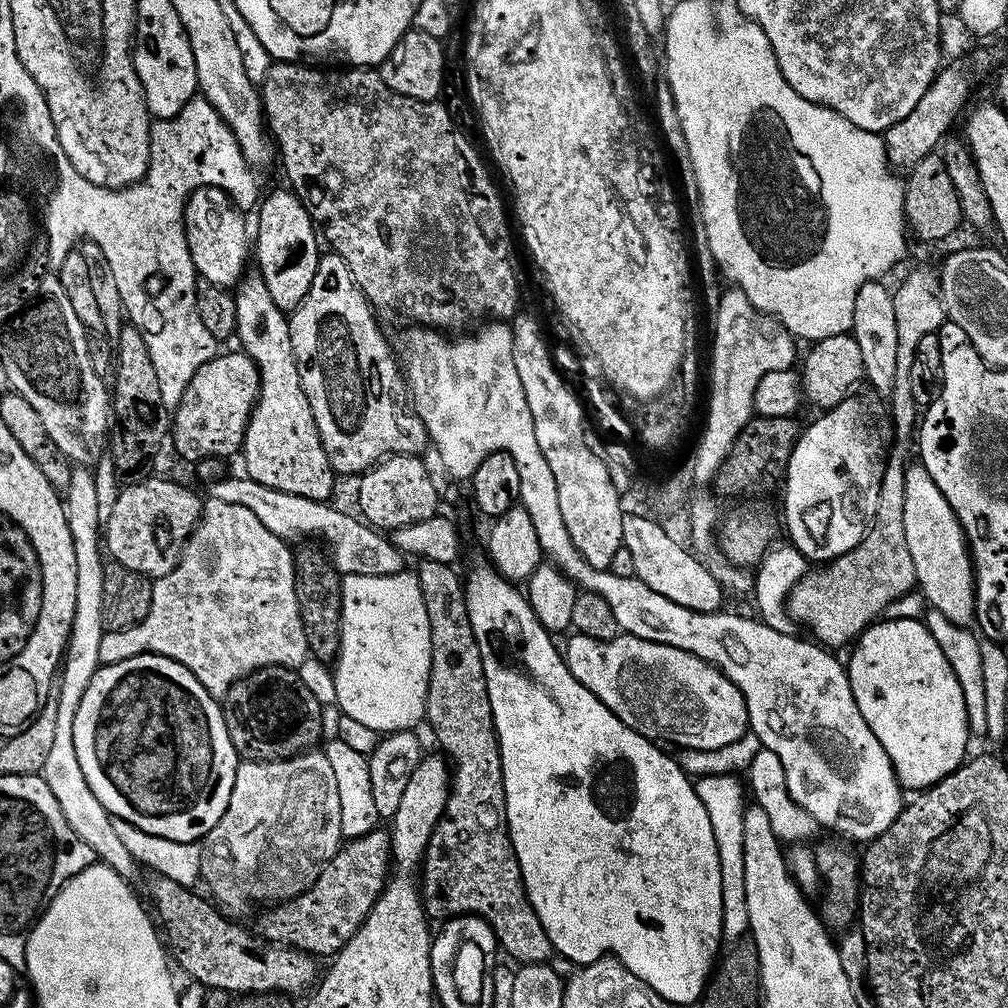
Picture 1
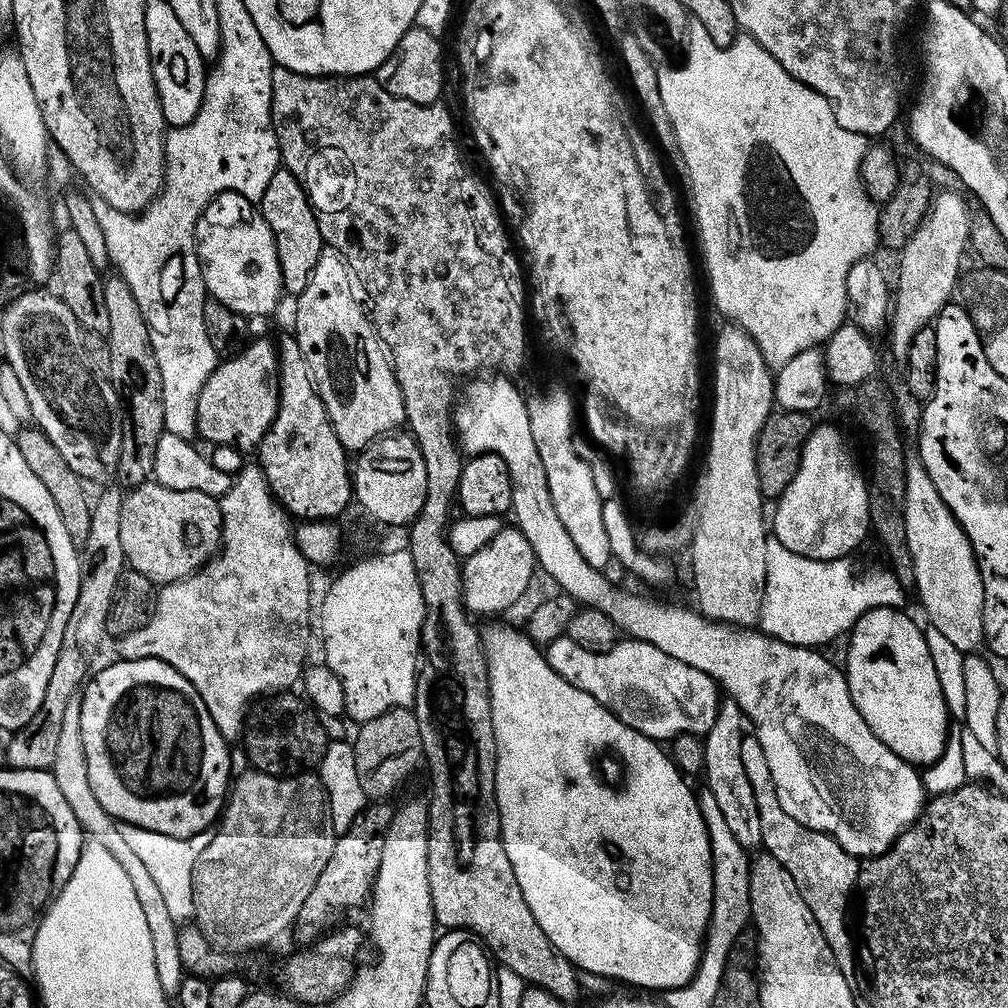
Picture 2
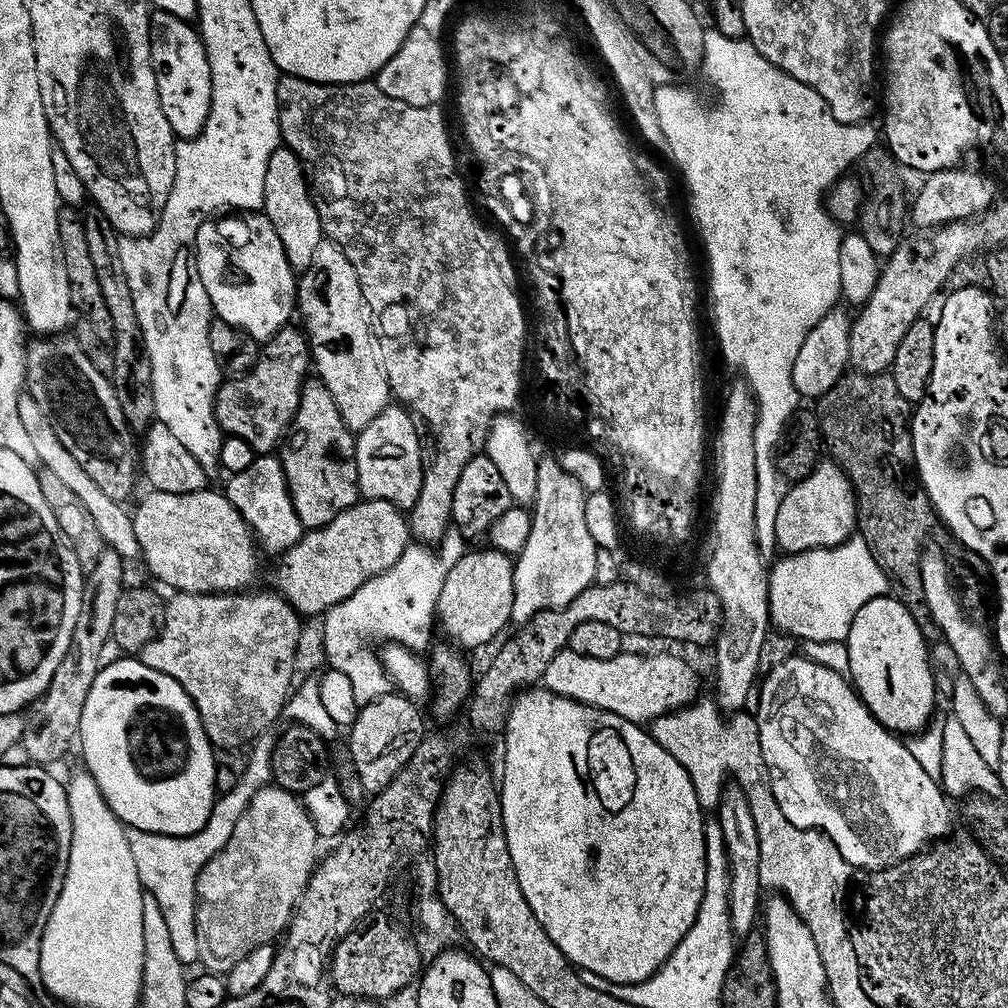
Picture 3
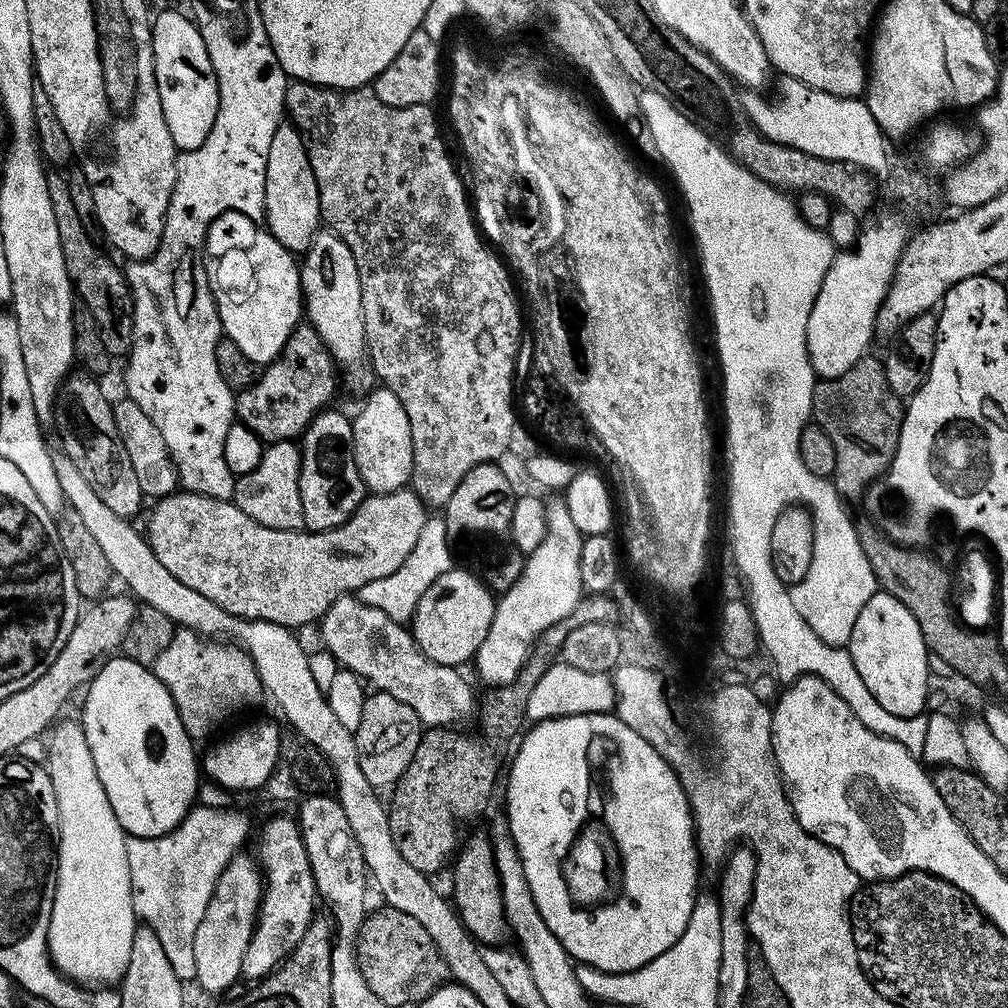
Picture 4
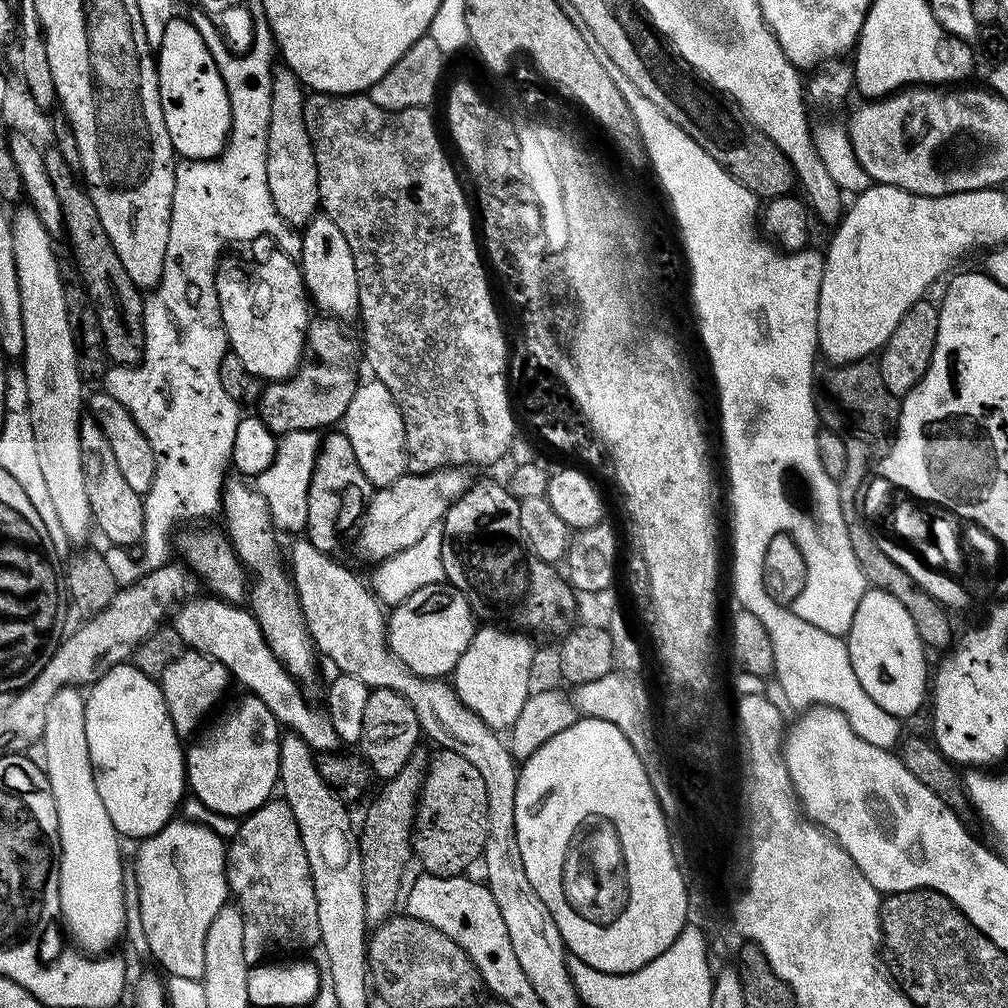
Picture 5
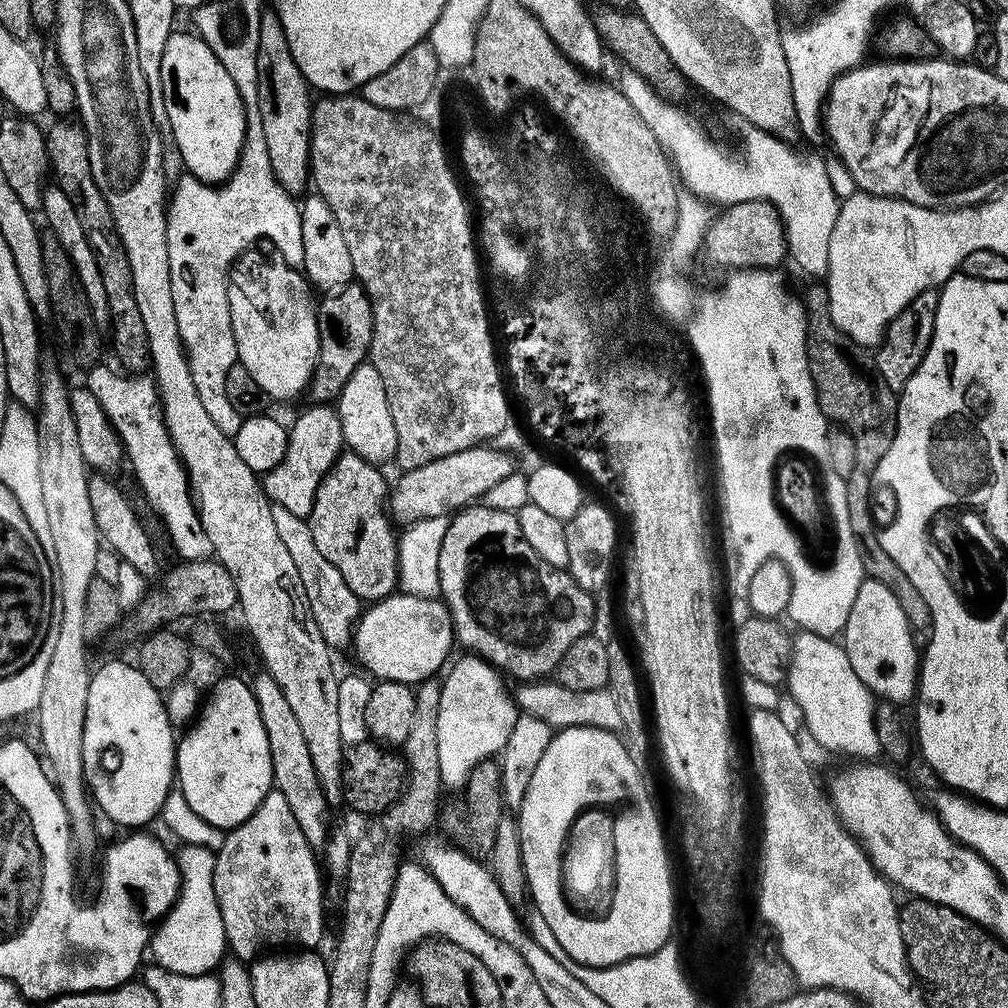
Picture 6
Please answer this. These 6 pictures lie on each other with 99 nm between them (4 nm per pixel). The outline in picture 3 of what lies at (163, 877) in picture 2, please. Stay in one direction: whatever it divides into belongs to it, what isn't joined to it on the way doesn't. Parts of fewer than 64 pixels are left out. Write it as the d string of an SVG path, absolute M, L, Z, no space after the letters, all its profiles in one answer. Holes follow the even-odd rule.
M250 761L238 775L237 784L232 790L221 793L212 807L210 818L202 830L194 835L170 836L155 835L137 828L128 828L126 840L130 845L130 854L138 869L141 885L153 896L158 906L162 906L162 918L166 918L166 926L170 926L170 942L173 943L174 954L186 966L195 965L198 961L198 938L196 937L196 882L201 866L205 865L224 848L238 824L238 818L246 810L246 806L257 794L258 790L267 787L272 779L271 767L258 768L256 761Z

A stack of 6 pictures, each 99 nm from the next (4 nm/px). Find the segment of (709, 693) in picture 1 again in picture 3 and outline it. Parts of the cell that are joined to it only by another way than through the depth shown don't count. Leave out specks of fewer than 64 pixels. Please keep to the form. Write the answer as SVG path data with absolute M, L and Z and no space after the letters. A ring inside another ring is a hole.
M563 648L546 666L543 687L549 692L601 708L626 718L631 724L647 725L657 716L676 712L696 700L698 677L678 657L668 653L640 656L638 653L620 651L614 658L586 658Z

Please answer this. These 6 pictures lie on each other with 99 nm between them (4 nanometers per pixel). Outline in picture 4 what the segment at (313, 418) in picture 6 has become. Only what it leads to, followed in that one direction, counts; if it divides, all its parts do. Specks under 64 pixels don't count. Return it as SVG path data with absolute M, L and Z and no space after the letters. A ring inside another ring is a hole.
M291 440L274 442L265 447L262 454L262 462L250 474L236 477L236 491L234 493L234 502L254 522L262 522L268 528L277 528L278 530L290 530L298 532L304 528L304 511L302 510L302 494L300 493L300 445Z

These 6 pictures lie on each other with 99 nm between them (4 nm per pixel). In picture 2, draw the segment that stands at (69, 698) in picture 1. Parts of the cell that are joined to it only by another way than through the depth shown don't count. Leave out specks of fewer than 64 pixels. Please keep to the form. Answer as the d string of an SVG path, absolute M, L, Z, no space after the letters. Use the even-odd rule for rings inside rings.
M76 695L69 700L69 706L62 721L62 731L59 737L57 757L50 769L52 777L58 782L58 790L62 790L62 795L66 797L66 803L70 805L70 810L74 810L74 818L78 818L80 827L95 843L104 844L114 858L122 865L122 870L126 870L126 875L130 877L130 883L134 885L134 895L138 897L138 902L142 905L142 914L146 918L146 926L150 930L150 942L154 946L154 967L158 970L158 982L162 984L162 990L169 994L179 993L180 984L184 981L185 970L182 966L182 958L178 955L178 934L180 928L177 922L170 916L169 907L166 906L165 896L161 893L160 887L154 882L154 877L146 870L145 863L141 861L130 850L129 844L125 843L122 834L118 834L118 823L112 819L112 815L104 809L102 802L94 798L94 790L90 790L90 778L88 777L88 767L86 766L86 746L82 746L82 726L80 725L80 696Z

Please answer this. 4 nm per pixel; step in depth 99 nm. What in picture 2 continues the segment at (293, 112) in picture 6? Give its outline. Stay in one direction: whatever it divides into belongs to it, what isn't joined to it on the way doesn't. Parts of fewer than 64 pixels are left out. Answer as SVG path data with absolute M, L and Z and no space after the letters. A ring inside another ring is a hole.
M279 167L266 185L266 194L258 202L261 214L266 218L276 243L276 254L280 277L284 283L283 291L298 294L306 290L306 282L314 274L314 266L326 245L320 237L320 227L316 221L316 212L308 200L308 192L301 180L294 178L289 168Z

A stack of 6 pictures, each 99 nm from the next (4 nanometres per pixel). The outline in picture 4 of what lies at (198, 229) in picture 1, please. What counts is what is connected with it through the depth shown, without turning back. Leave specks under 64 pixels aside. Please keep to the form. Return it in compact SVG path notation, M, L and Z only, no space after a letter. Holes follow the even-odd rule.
M220 216L214 218L212 225L208 227L208 236L204 239L204 269L208 275L208 282L212 285L212 296L216 299L216 309L220 315L220 327L223 335L246 354L246 358L253 360L257 366L267 366L276 359L279 352L283 352L292 331L302 320L302 293L300 291L300 268L298 260L293 253L282 246L272 237L267 227L261 226L256 234L266 234L258 240L256 248L252 250L252 268L246 268L250 280L254 282L254 272L258 272L260 290L256 294L250 294L244 302L232 306L232 294L220 294L220 274L224 268L220 268Z

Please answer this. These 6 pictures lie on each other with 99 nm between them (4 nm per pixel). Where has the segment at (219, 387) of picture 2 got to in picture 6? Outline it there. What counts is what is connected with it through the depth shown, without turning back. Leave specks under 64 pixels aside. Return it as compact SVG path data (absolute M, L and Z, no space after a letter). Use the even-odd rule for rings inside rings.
M359 282L343 284L342 287L329 291L325 296L328 297L324 301L321 299L316 309L320 356L316 360L316 368L312 371L312 381L308 383L306 396L309 396L309 401L331 405L339 397L342 386L346 386L346 382L350 380L350 374L360 363L369 359L372 351L372 303Z

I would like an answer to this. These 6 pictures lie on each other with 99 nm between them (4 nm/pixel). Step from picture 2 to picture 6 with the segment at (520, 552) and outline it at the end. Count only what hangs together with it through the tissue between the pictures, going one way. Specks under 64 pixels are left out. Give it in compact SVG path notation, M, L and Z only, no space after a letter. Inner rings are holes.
M393 594L384 600L375 601L371 606L365 607L354 625L351 636L351 650L356 651L360 664L369 677L377 681L398 682L415 686L424 680L433 679L440 667L443 669L449 663L448 651L454 648L452 634L452 619L448 613L448 607L440 598L422 598L421 596L406 596Z

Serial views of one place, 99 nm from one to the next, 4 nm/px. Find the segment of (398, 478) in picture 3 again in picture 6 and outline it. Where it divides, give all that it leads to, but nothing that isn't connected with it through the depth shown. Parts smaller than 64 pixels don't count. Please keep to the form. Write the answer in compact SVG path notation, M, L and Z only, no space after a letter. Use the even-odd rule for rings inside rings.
M363 362L356 367L346 386L342 386L334 407L340 416L347 451L377 466L384 466L395 457L398 434L394 430L394 418L390 418L390 402L386 402L382 374L378 374L372 363Z

